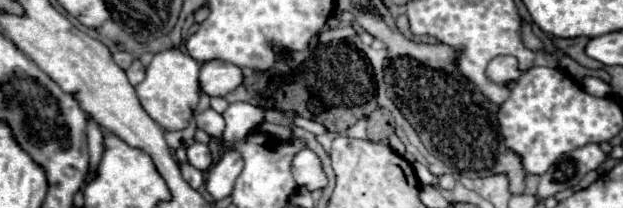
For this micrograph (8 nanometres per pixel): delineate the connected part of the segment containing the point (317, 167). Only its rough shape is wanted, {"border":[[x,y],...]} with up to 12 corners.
{"border":[[310,149],[292,159],[292,175],[310,191],[328,183],[320,159]]}

